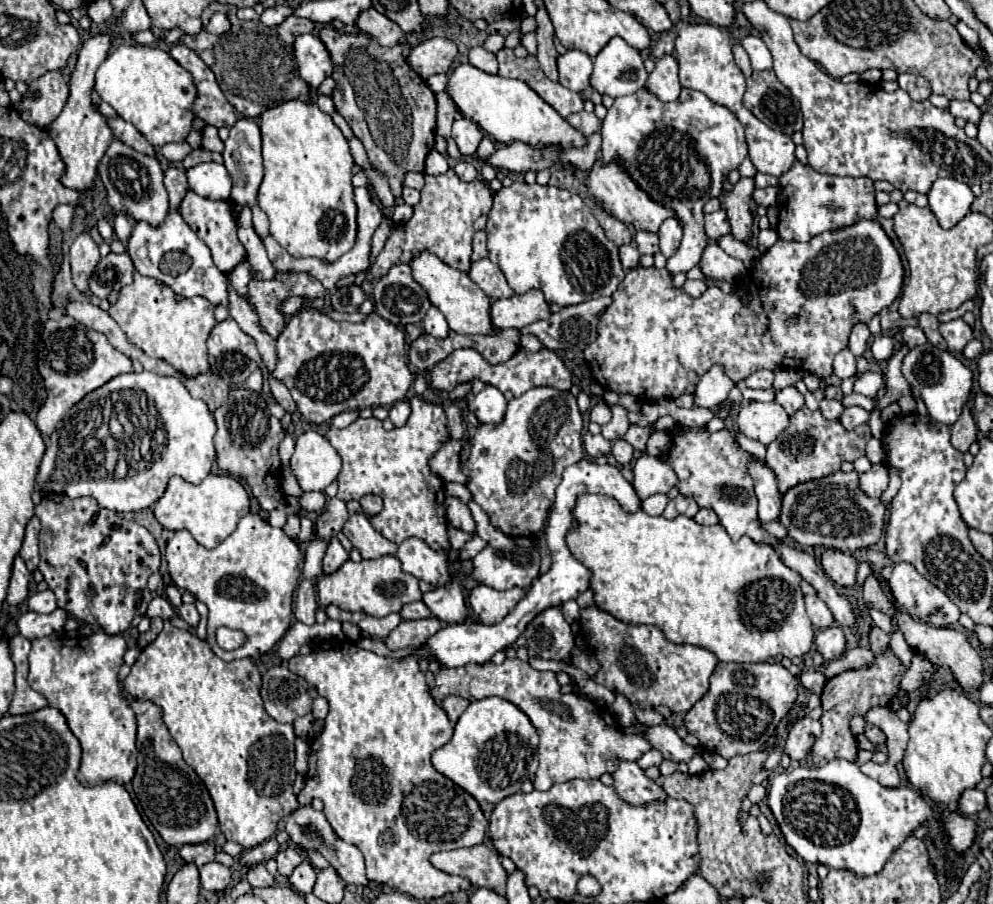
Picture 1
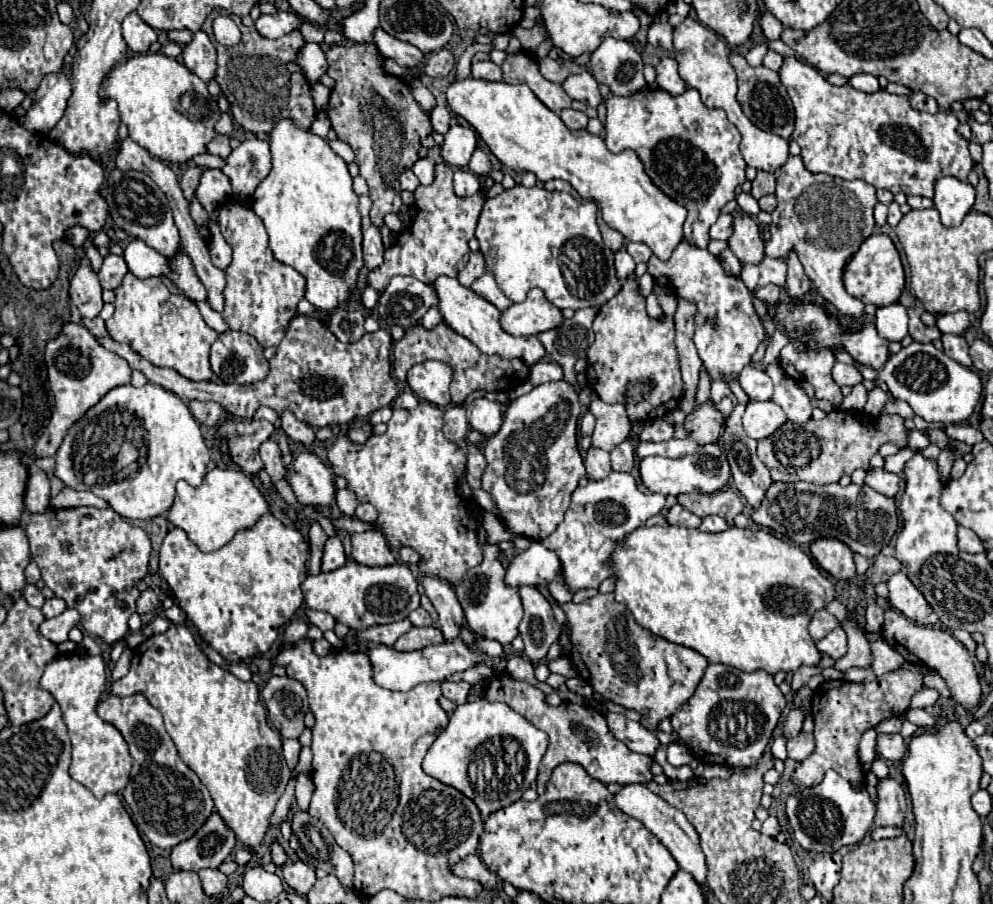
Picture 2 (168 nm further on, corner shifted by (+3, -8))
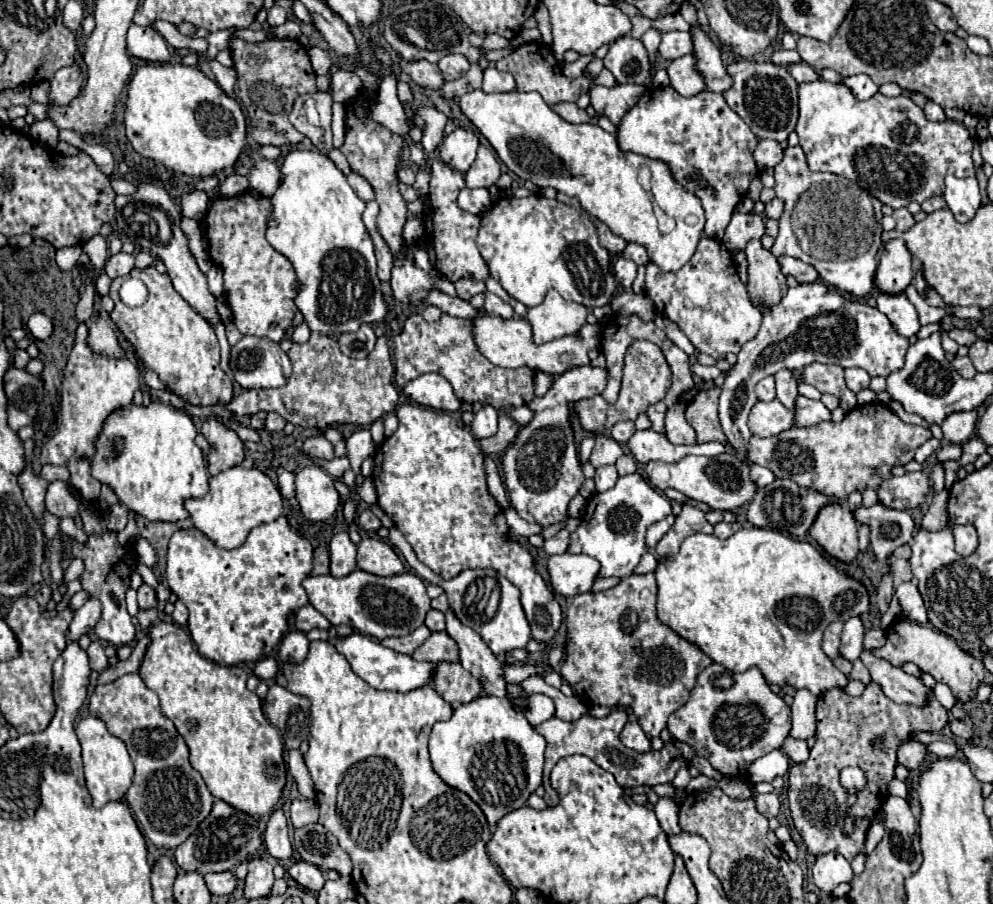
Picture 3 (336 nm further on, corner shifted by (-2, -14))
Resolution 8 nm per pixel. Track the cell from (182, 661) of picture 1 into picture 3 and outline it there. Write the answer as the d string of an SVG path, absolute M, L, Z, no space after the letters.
M174 622L154 624L150 628L150 640L152 642L140 666L140 678L158 694L162 714L174 722L178 734L184 738L190 750L192 768L202 774L216 800L224 800L226 804L232 804L232 808L240 808L240 812L248 812L250 816L272 814L278 808L286 786L286 764L282 756L284 744L278 728L264 716L258 694L246 688L248 674L240 666L220 666L200 656L188 630Z

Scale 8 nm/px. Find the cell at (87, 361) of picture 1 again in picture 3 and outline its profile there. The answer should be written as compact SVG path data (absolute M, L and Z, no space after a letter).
M80 324L76 330L76 344L68 356L68 364L64 368L64 378L62 378L62 390L60 390L62 426L56 432L56 436L52 436L44 444L40 460L42 460L42 464L68 466L76 474L80 470L78 478L72 476L72 484L76 484L76 486L80 484L80 488L76 488L80 492L80 496L86 502L94 504L100 494L100 482L90 476L90 466L80 466L80 456L94 454L94 440L96 440L98 432L102 430L102 422L106 420L106 416L110 412L114 412L116 408L132 404L132 396L140 386L140 372L138 372L136 364L130 362L128 358L100 356L98 352L94 352L88 346L86 338L88 338L88 328L84 324Z

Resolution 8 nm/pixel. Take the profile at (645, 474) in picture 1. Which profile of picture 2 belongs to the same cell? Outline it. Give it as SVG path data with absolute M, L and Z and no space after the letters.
M705 444L699 450L683 456L683 458L663 458L663 456L647 456L641 460L639 464L639 472L641 472L641 480L643 484L653 490L659 492L663 496L677 496L677 494L689 494L689 492L701 492L701 494L713 494L723 490L729 484L731 478L731 468L727 462L727 456L723 454L723 450L717 444Z

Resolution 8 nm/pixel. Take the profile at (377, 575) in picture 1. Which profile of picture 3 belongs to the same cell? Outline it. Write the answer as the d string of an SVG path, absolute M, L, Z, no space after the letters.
M354 570L344 578L326 576L310 576L304 580L304 590L308 592L310 604L326 616L332 626L346 624L356 632L372 638L388 638L388 636L406 636L418 626L424 624L424 616L430 610L430 598L426 594L424 582L412 574L396 574L396 576L374 576L364 570Z

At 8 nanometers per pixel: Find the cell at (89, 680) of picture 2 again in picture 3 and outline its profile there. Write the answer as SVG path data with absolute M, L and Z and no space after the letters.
M96 716L80 718L76 724L76 734L82 746L82 758L84 758L84 776L86 776L86 788L94 800L96 808L106 806L112 800L124 798L124 794L130 788L132 776L134 776L134 764L130 760L130 754L126 750L126 744L112 736L104 722Z

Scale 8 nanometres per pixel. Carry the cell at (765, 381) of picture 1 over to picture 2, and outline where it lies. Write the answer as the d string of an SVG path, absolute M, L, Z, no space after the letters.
M745 366L739 376L741 388L751 400L769 400L773 394L773 384L771 378L765 372L755 370L753 366Z

